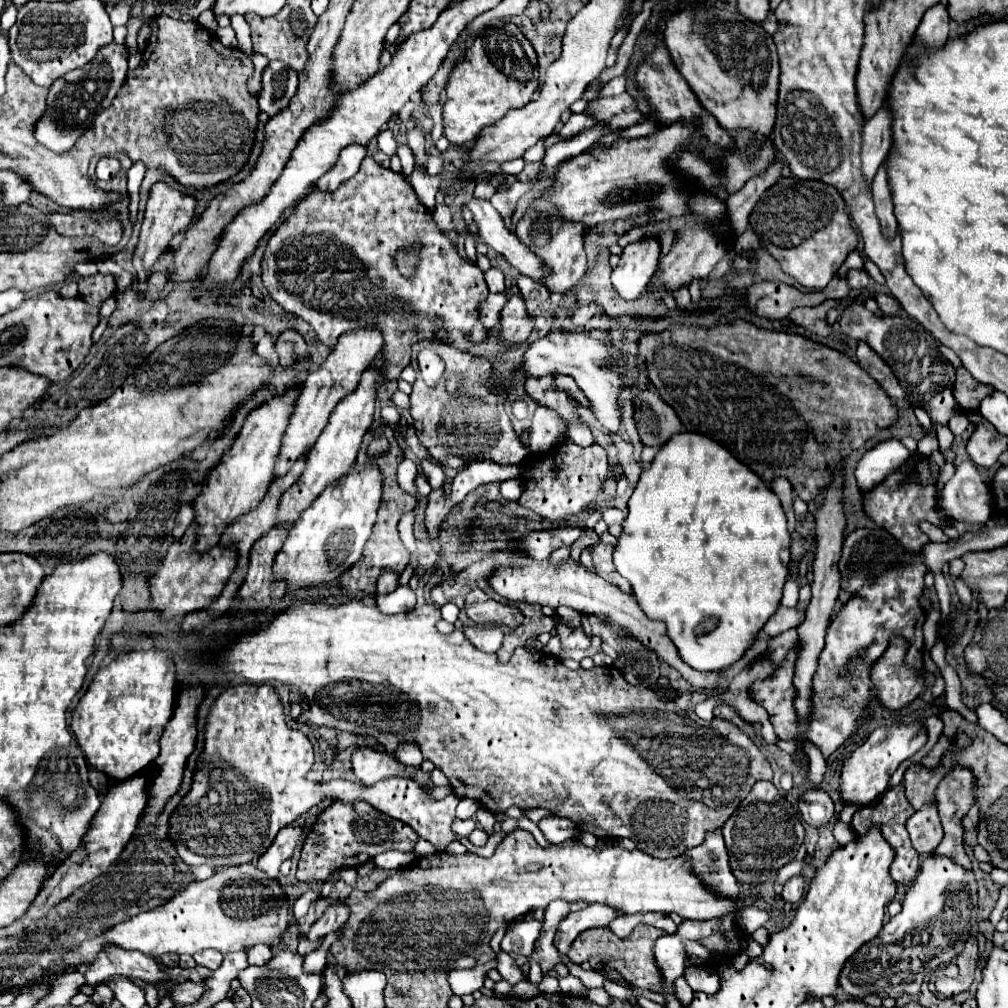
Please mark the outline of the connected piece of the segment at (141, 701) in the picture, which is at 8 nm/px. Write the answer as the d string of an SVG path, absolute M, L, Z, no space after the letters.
M159 649L119 653L109 667L101 669L81 697L71 717L71 731L85 753L87 763L113 781L125 781L145 769L159 755L159 739L173 715L175 705L175 669L173 661Z

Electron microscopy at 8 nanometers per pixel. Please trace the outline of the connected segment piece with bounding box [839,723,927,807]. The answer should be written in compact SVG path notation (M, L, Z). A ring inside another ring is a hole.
M893 725L893 727L879 727L875 729L863 745L859 745L849 759L843 761L841 779L839 779L839 793L845 805L867 807L871 805L889 785L891 775L895 769L909 757L913 757L927 741L927 731L923 725Z

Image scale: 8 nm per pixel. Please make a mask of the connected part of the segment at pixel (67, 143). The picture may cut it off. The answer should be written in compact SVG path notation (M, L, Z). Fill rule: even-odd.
M111 43L109 47L105 47L105 51L101 51L101 57L93 59L93 63L89 63L89 67L85 67L85 71L71 71L69 75L65 75L65 79L55 81L49 87L49 93L51 93L51 89L55 89L57 93L55 95L51 93L51 97L47 101L53 101L53 97L55 97L51 109L59 111L59 115L55 115L55 113L49 115L49 107L47 107L47 111L41 115L41 119L33 127L35 139L43 147L49 147L55 153L69 151L75 145L75 141L81 137L81 133L93 123L93 119L107 105L111 105L111 101L115 99L117 91L121 89L121 85L125 81L125 75L127 75L127 49L125 49L125 45Z

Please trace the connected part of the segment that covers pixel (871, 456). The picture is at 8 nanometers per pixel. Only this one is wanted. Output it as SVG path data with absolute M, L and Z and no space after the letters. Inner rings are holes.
M889 439L867 451L857 463L855 477L863 491L875 489L885 477L901 467L909 459L909 451L901 445L899 439Z

